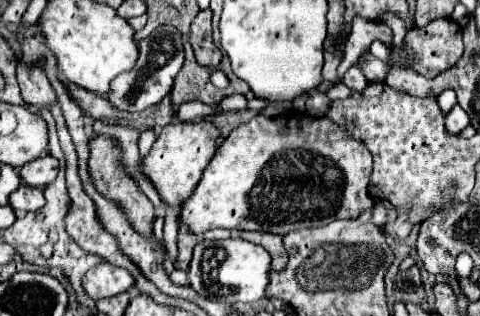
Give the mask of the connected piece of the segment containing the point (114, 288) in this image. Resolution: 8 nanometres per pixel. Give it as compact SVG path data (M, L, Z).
M100 262L86 272L82 286L92 300L100 300L130 290L134 286L134 276L126 268Z

